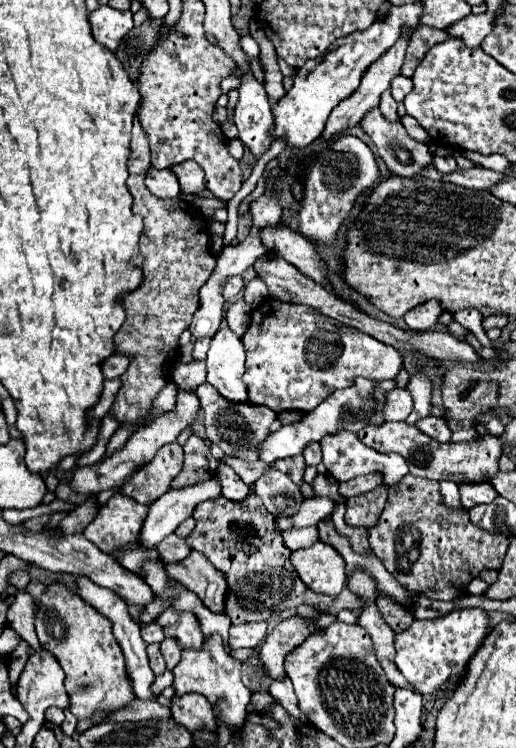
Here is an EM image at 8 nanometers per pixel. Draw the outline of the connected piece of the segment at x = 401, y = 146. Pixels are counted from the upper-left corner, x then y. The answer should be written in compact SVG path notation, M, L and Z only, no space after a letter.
M377 108L375 112L367 112L359 126L373 138L379 158L397 176L419 176L419 172L433 162L427 144L413 140L401 122L393 124L385 120Z

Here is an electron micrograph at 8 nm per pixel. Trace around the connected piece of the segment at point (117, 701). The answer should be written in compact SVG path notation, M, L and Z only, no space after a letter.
M53 582L43 596L35 598L35 632L41 646L49 650L65 670L65 690L71 700L71 712L77 718L91 718L95 710L117 712L135 700L125 658L111 632L111 620L101 616L65 584Z

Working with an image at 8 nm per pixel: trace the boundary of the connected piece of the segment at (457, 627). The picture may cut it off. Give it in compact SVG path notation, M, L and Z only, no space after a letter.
M465 608L465 610L455 610L447 616L439 616L435 620L413 620L413 624L409 626L409 630L401 632L395 636L395 664L401 670L401 674L417 688L419 694L435 694L443 688L447 688L451 684L451 678L455 678L465 664L469 662L469 658L477 652L477 648L481 646L485 632L487 632L487 614L481 608Z

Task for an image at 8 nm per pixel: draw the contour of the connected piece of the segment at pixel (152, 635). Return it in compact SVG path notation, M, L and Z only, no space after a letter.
M157 623L141 628L141 636L147 644L161 643L165 638L162 628Z

